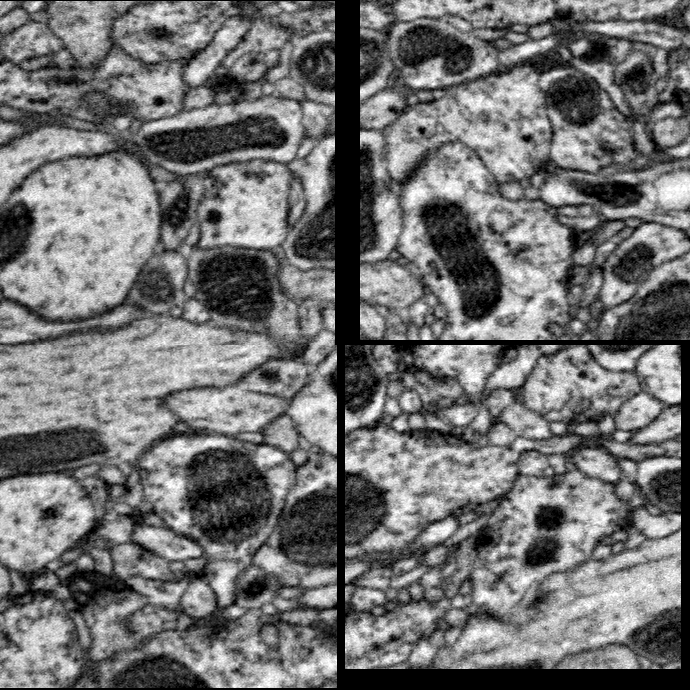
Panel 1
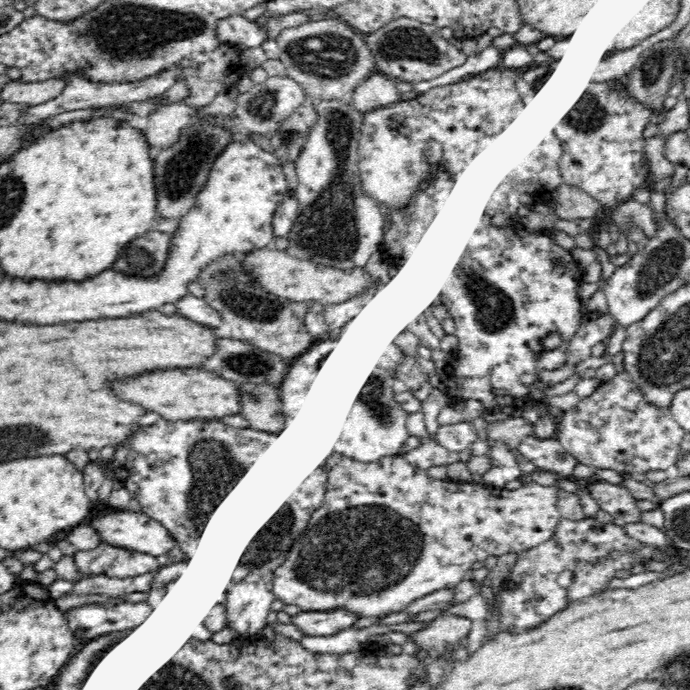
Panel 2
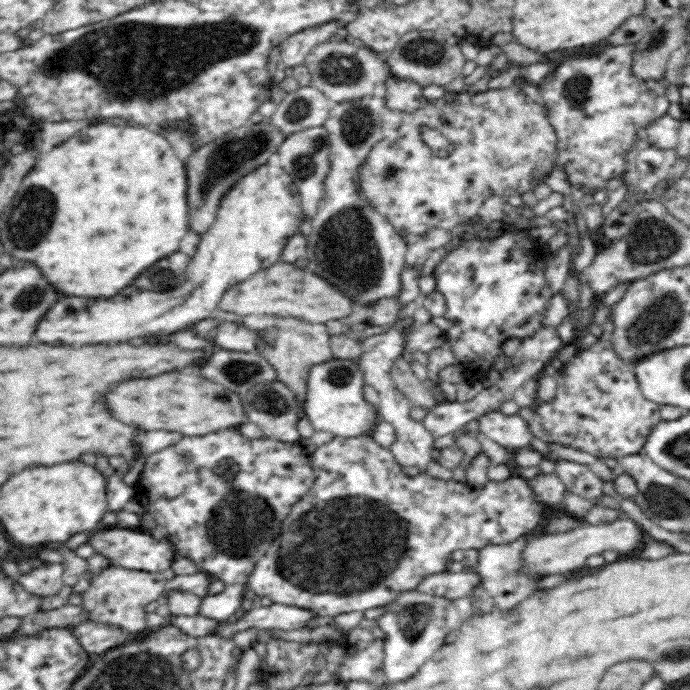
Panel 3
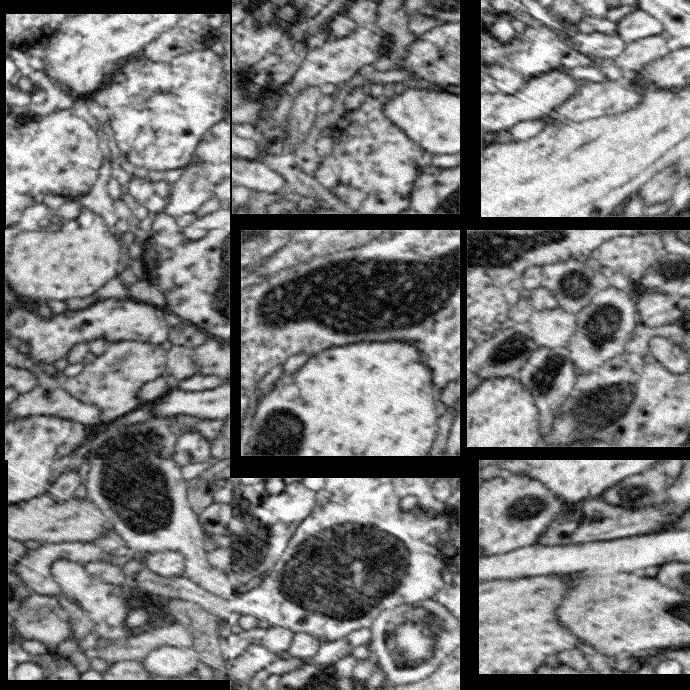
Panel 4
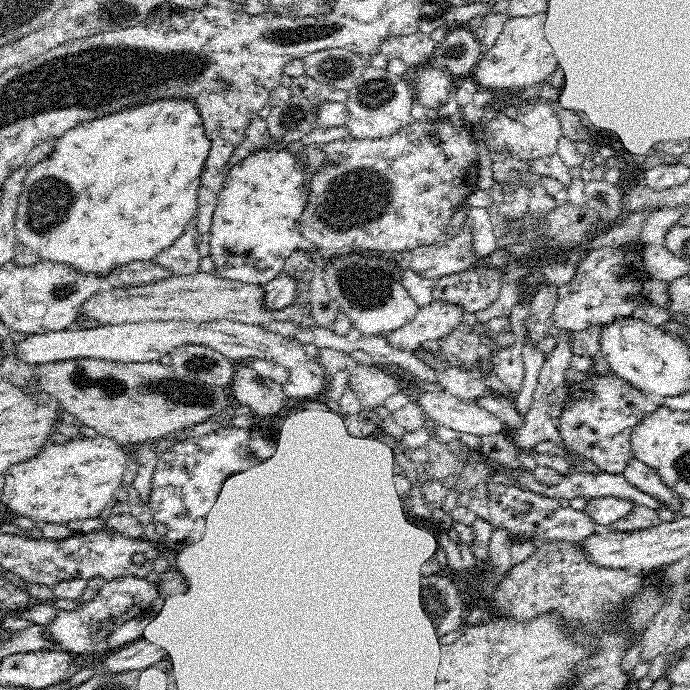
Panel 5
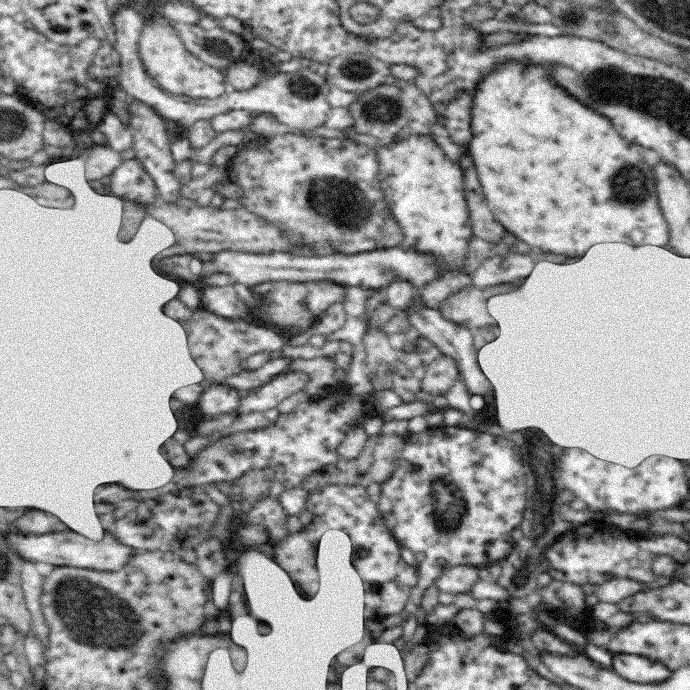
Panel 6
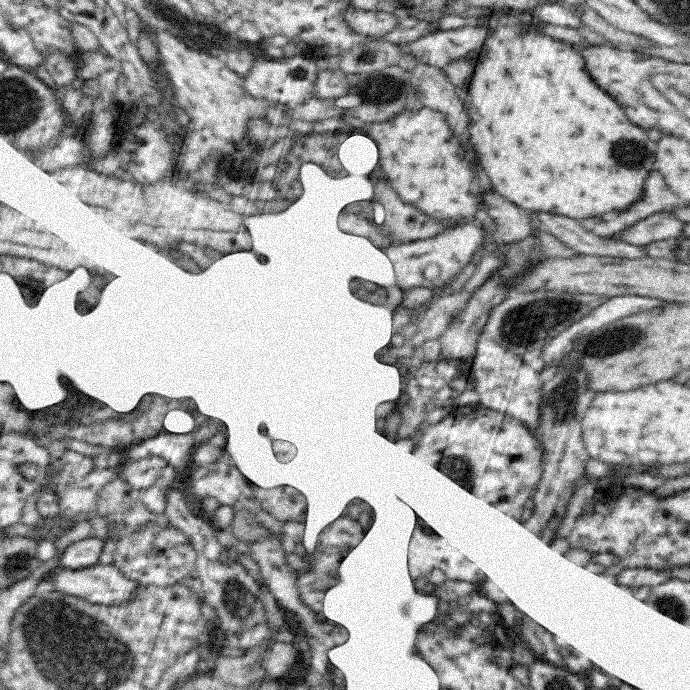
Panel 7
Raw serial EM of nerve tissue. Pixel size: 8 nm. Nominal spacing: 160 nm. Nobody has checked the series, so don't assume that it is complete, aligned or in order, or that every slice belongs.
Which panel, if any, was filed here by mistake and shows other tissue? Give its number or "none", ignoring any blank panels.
none

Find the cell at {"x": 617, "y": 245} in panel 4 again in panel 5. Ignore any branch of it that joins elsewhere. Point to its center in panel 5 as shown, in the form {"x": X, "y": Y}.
{"x": 417, "y": 48}

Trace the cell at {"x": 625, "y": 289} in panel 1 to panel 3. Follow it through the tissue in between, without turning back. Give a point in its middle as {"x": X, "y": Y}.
{"x": 657, "y": 241}

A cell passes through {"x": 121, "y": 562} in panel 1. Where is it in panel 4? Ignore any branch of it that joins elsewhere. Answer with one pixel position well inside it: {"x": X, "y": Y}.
{"x": 111, "y": 383}

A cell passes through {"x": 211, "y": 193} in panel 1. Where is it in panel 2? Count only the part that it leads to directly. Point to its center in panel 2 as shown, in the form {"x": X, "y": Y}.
{"x": 234, "y": 215}

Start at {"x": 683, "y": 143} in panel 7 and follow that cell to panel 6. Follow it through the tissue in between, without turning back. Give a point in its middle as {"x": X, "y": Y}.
{"x": 674, "y": 197}

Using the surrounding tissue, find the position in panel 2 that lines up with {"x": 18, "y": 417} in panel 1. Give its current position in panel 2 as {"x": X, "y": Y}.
{"x": 5, "y": 402}

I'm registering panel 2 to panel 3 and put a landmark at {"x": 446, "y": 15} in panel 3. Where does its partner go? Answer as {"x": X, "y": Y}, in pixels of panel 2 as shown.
{"x": 438, "y": 9}

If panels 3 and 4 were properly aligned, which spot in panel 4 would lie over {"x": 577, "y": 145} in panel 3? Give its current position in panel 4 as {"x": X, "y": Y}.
{"x": 122, "y": 158}

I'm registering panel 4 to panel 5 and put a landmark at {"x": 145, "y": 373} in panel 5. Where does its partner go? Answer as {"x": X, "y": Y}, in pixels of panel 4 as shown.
{"x": 623, "y": 587}

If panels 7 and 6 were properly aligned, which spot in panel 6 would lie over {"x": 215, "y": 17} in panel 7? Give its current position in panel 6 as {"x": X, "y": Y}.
{"x": 207, "y": 29}

